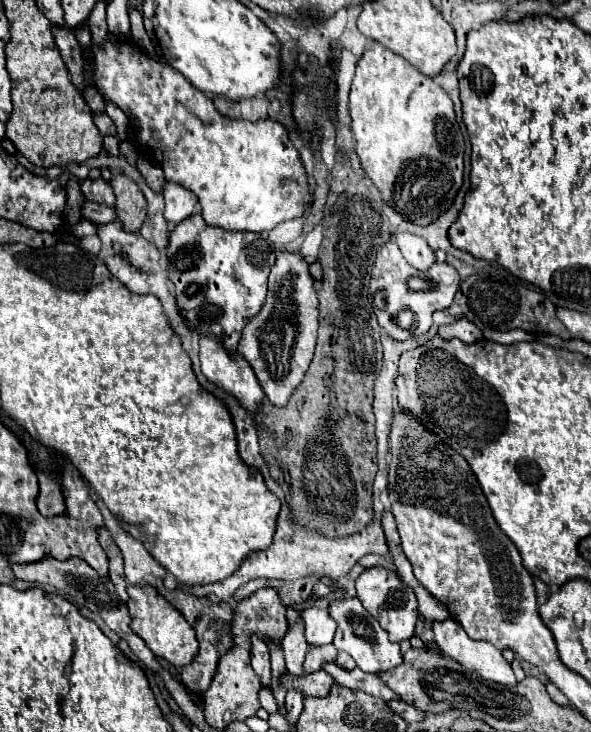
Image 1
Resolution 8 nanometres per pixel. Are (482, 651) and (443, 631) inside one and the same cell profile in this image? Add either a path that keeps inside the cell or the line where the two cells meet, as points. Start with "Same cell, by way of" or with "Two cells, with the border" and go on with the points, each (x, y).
Same cell, by way of (457, 639), (444, 630)

